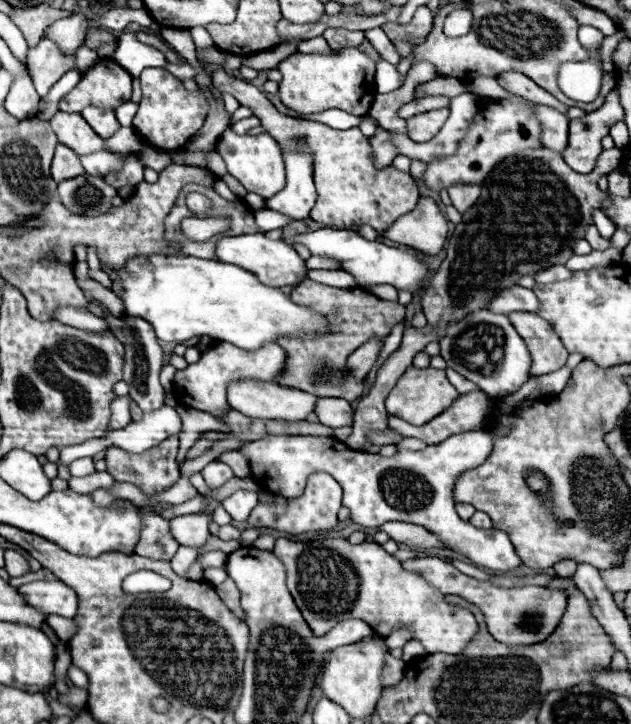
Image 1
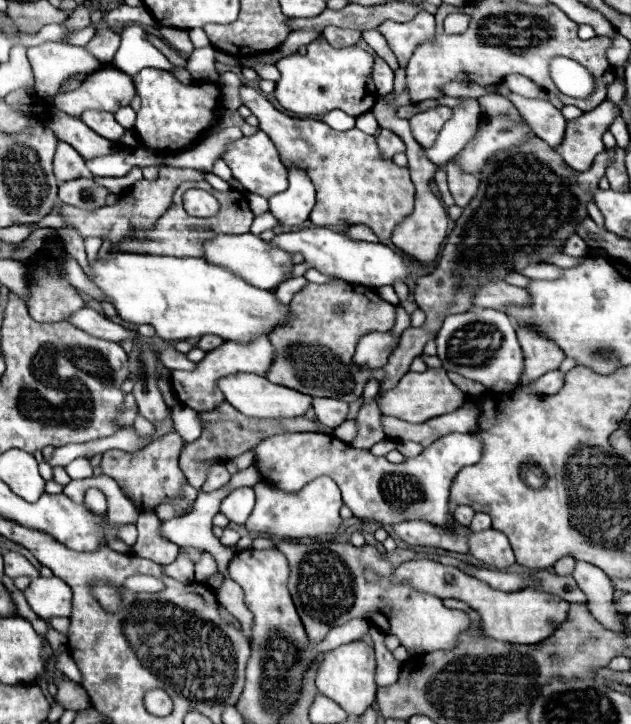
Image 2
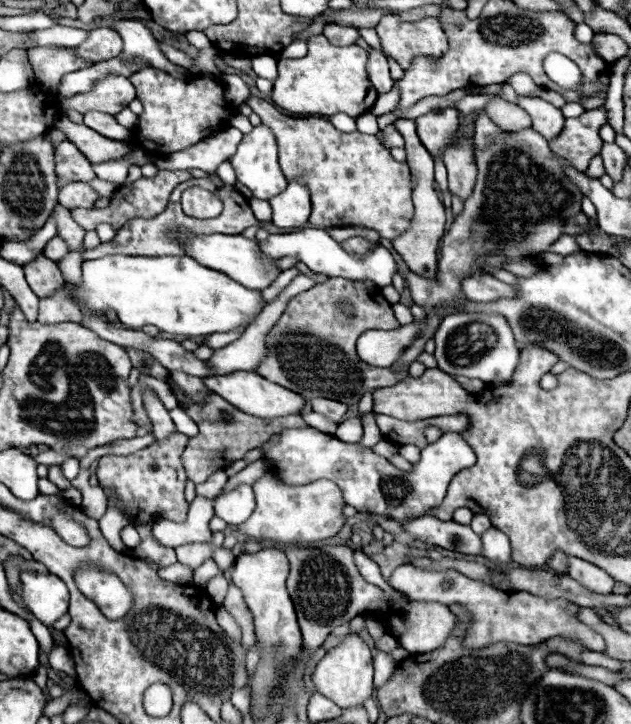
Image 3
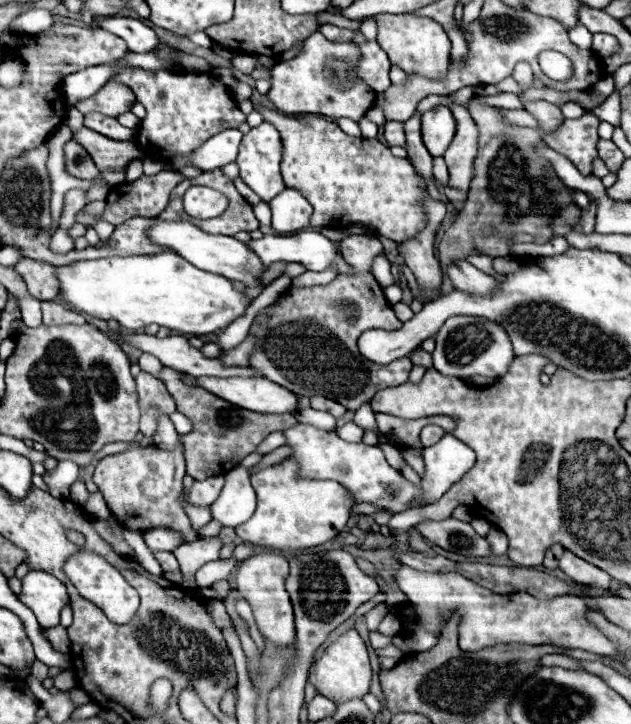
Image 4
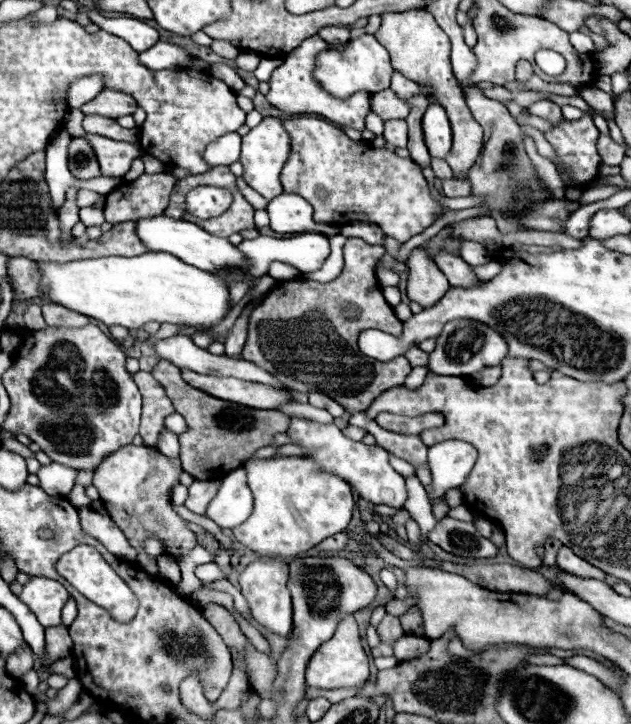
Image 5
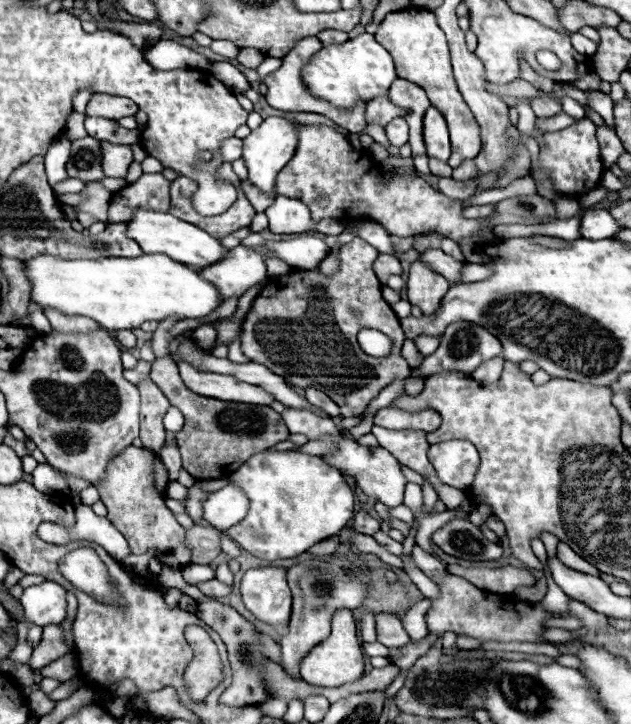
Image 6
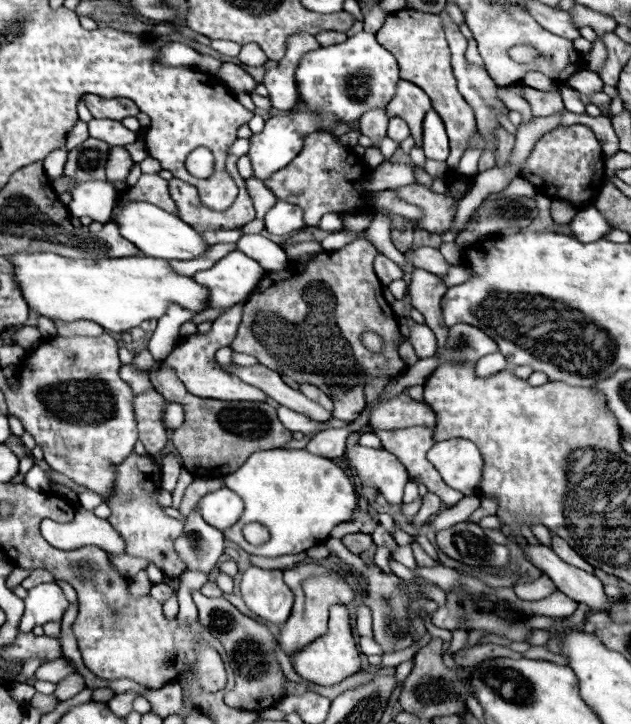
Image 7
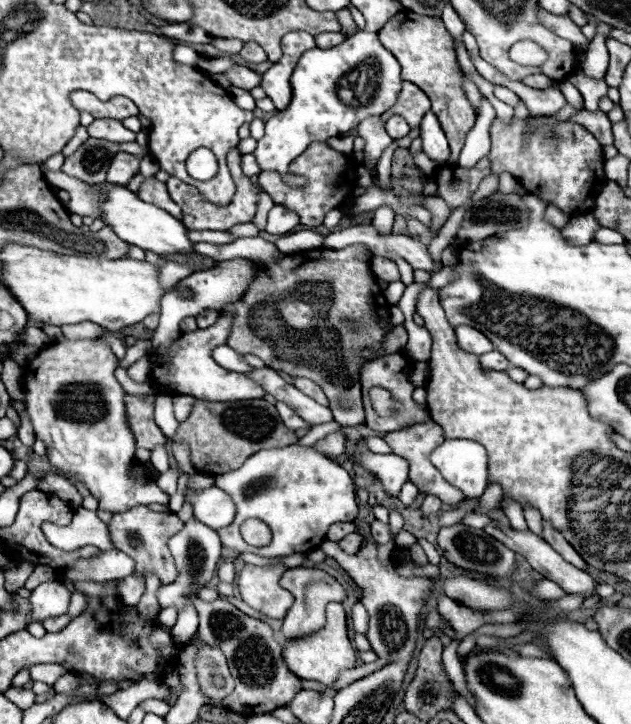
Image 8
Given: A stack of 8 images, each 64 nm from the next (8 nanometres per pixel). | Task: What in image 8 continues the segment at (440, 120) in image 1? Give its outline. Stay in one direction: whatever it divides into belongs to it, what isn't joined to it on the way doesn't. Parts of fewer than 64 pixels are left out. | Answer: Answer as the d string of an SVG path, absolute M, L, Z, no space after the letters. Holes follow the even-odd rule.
M426 112L420 124L420 138L422 138L422 150L428 158L434 162L446 162L450 156L448 142L444 136L444 130L436 118L434 112Z

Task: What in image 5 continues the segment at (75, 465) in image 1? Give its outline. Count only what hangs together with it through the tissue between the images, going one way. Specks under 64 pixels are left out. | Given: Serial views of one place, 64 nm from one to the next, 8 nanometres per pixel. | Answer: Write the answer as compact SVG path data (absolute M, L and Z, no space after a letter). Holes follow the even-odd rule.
M50 464L42 466L38 472L40 478L40 488L50 494L50 496L68 496L68 492L74 486L76 480L76 470L64 466L64 464Z

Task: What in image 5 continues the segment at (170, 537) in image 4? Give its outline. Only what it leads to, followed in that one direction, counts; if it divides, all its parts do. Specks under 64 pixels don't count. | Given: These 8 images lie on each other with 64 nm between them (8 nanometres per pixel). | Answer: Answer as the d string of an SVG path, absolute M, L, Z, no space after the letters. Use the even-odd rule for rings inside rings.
M152 536L152 538L146 538L146 544L144 544L144 548L146 548L146 552L148 552L150 556L158 556L158 554L166 552L166 546L164 546L164 542L162 542L160 538L156 538L156 536Z

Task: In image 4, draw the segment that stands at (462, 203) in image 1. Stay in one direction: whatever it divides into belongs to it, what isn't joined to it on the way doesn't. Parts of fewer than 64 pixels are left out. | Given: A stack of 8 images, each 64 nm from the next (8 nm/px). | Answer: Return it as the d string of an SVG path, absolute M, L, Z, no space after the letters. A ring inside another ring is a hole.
M460 104L450 106L456 118L456 136L448 150L444 152L444 160L450 172L450 188L468 192L472 182L472 166L478 152L478 128L470 118L468 110Z

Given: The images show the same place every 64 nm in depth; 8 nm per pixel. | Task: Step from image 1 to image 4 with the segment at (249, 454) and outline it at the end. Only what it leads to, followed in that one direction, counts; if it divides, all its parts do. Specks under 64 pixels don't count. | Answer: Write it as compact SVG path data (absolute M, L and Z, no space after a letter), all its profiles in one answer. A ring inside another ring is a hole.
M296 424L290 430L284 430L284 436L286 436L286 446L292 448L290 458L296 460L300 466L300 472L298 472L300 478L336 480L350 490L350 496L356 504L366 502L378 508L386 508L392 514L438 502L448 492L452 482L458 482L462 474L466 474L476 462L476 454L468 444L464 444L452 434L446 434L434 446L424 448L422 452L424 476L420 478L420 484L416 486L386 462L380 448L366 446L362 442L344 442L342 438L338 438L334 430L326 432L310 424ZM490 528L486 540L488 540L488 544L490 544L492 556L504 556L504 554L508 554L508 538L506 538L500 530Z

